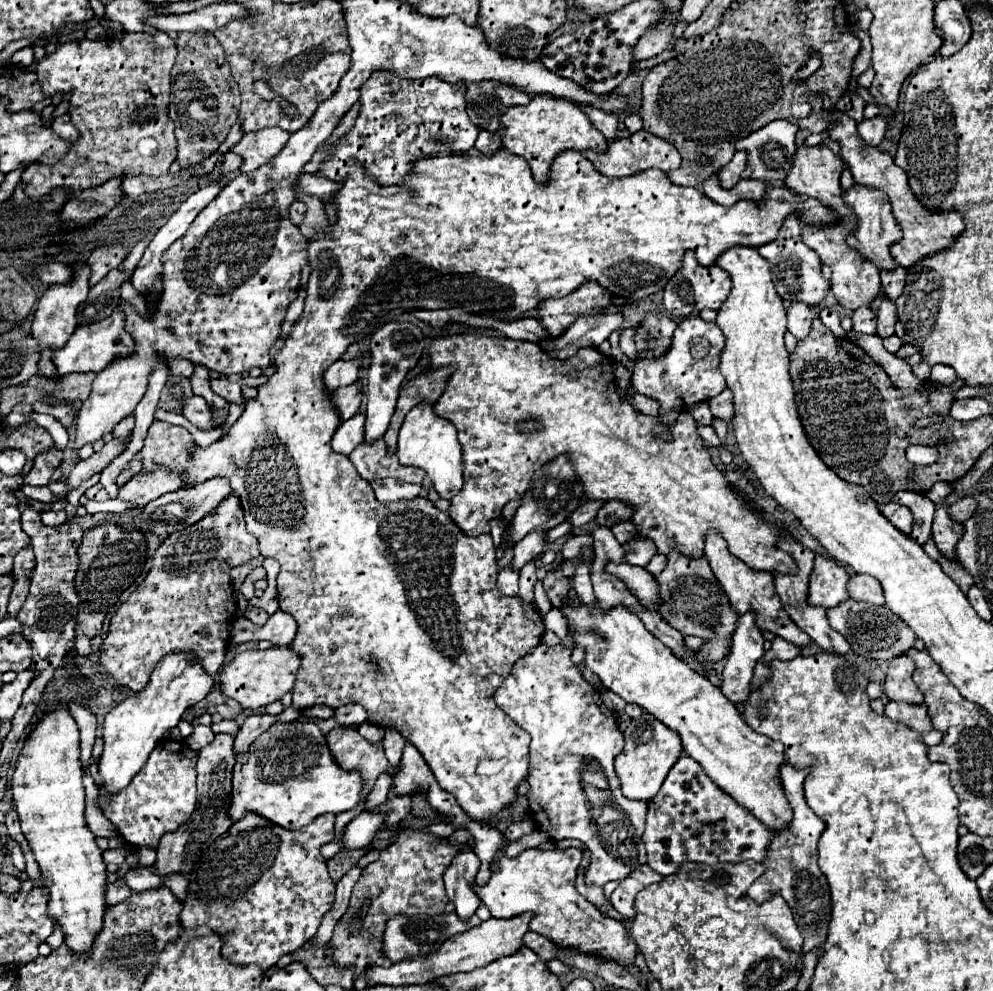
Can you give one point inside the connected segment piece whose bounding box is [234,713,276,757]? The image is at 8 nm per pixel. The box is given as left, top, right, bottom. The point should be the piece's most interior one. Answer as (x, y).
(253, 726)

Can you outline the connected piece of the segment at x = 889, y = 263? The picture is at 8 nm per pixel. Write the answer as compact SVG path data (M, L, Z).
M854 185L852 189L844 191L842 197L844 197L844 203L854 209L856 219L858 219L856 229L848 235L848 245L858 249L874 265L878 265L882 269L894 269L896 263L890 255L890 245L900 241L900 227L896 225L888 197L878 189L868 189L868 187L860 187L860 185Z

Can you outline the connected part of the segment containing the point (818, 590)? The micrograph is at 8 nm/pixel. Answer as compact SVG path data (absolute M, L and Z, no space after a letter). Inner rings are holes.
M816 555L814 569L810 575L810 587L808 587L808 605L832 609L848 599L846 583L850 575L844 567L836 565L836 561L824 559L822 555Z

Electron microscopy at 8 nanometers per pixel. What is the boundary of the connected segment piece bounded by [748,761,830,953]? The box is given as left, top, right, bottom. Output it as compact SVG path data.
M788 761L780 765L778 775L780 775L780 781L782 781L784 795L786 795L788 803L792 805L794 817L792 817L788 829L772 831L772 841L768 845L768 857L764 857L764 861L762 861L766 871L748 889L748 895L756 903L762 903L764 899L768 899L774 893L780 893L784 897L784 901L792 909L794 921L796 921L796 925L798 925L798 929L804 937L802 953L808 953L816 947L824 947L828 921L830 921L830 891L828 891L828 881L818 867L818 851L816 851L818 837L822 835L826 825L806 805L804 787L802 787L806 773L808 773L808 769L796 769Z

